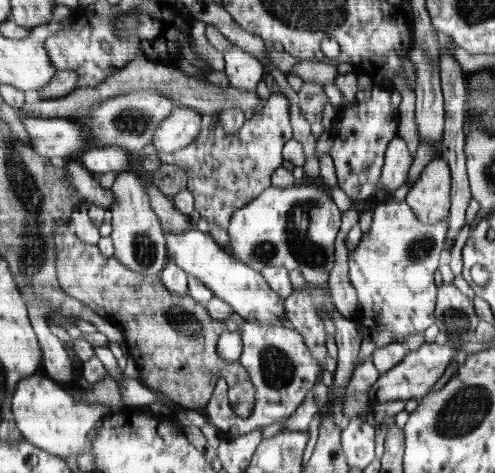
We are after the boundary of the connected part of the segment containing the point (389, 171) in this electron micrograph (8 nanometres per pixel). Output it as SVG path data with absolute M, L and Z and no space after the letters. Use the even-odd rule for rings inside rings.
M397 136L387 148L381 173L381 189L394 193L406 183L414 155L409 152L407 144Z

